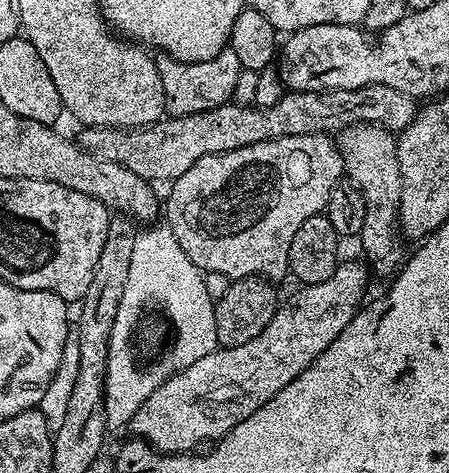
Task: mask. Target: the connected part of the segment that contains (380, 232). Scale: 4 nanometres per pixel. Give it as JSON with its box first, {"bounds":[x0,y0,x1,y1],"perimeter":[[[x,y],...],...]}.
{"bounds":[334,122,406,275],"perimeter":[[[359,122],[356,126],[348,126],[339,131],[334,138],[344,161],[344,174],[347,181],[364,201],[364,219],[358,235],[358,243],[360,242],[361,248],[368,256],[366,262],[373,275],[395,275],[406,258],[406,250],[400,247],[402,238],[398,233],[402,176],[398,164],[396,139],[397,135],[393,131],[369,122]]]}

